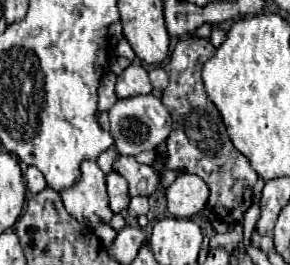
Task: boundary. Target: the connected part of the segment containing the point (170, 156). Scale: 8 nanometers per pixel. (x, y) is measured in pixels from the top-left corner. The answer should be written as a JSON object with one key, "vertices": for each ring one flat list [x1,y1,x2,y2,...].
{"vertices":[[188,36,176,44,170,62,164,66,170,76,170,84,162,94,162,102,170,110,172,132,156,148,156,162,168,170,186,168,188,172,198,174,202,180,206,180,212,192,208,206,212,208,214,204,222,204,224,212,220,218,232,224,232,222,242,222,244,212,250,208,252,188,258,180,258,174,252,170,248,158,234,148,232,140,226,134,226,126,220,118,218,108,210,102,204,90,200,72,204,62,214,56,214,50,216,48,208,38]]}

